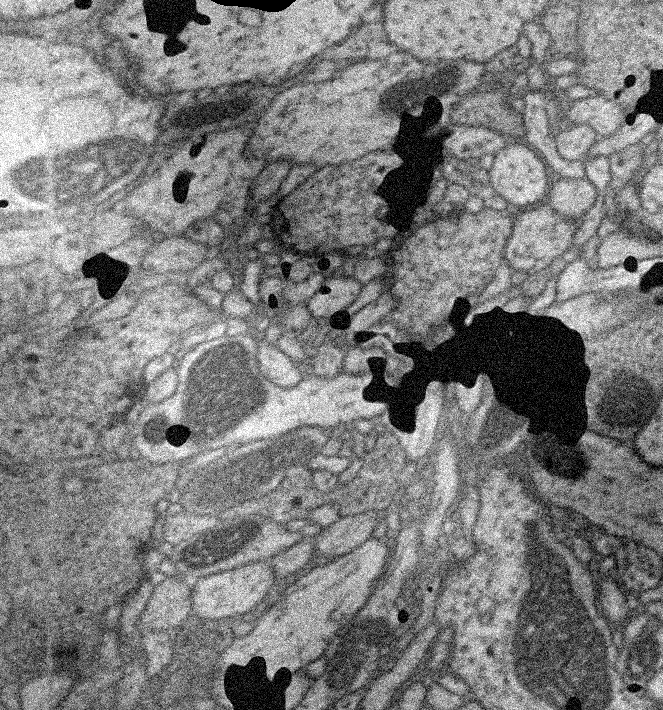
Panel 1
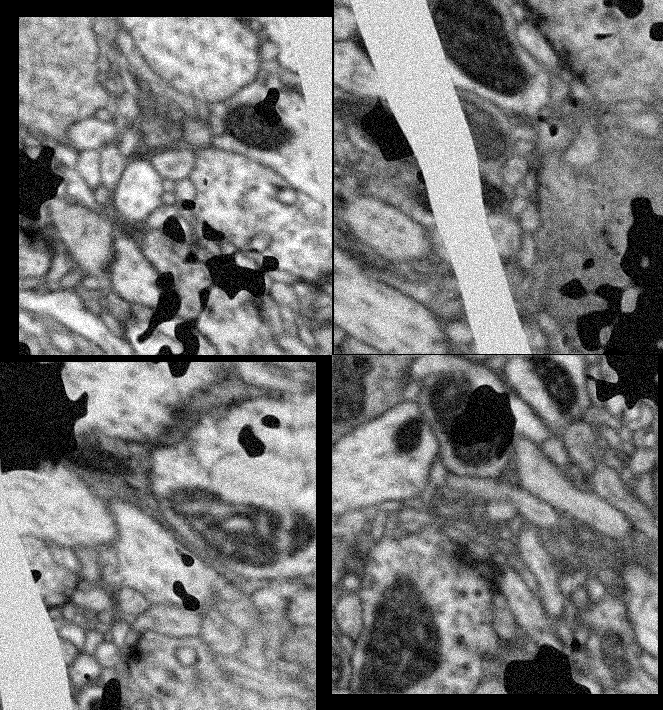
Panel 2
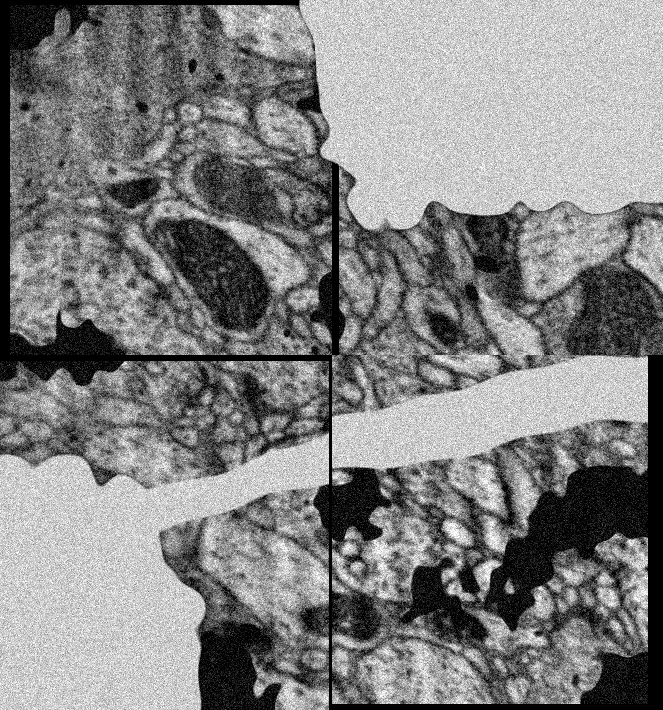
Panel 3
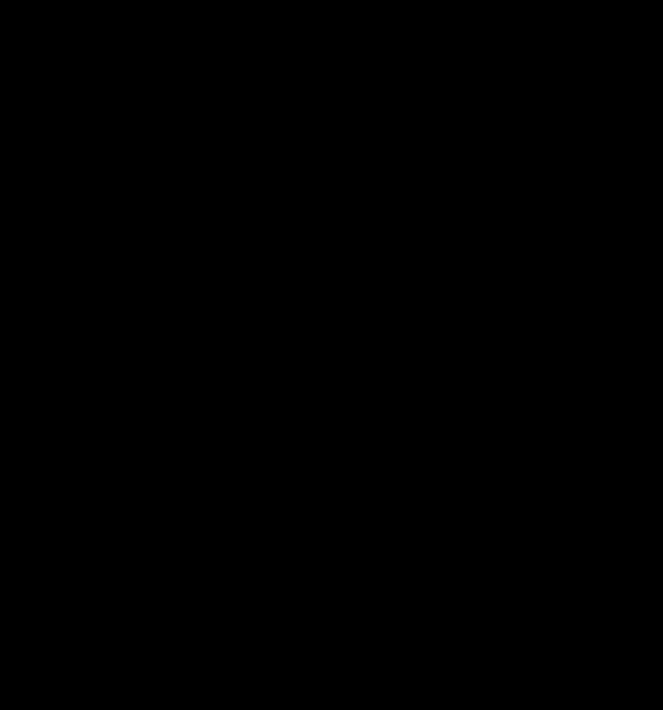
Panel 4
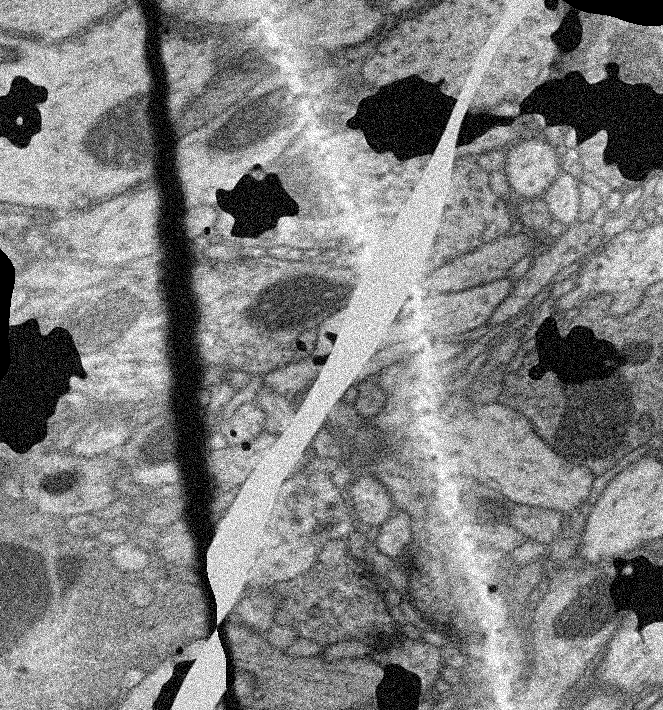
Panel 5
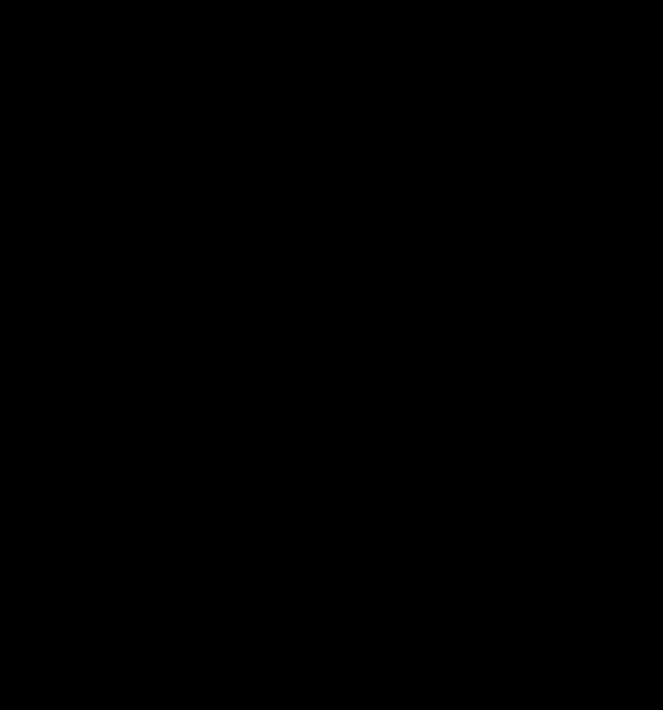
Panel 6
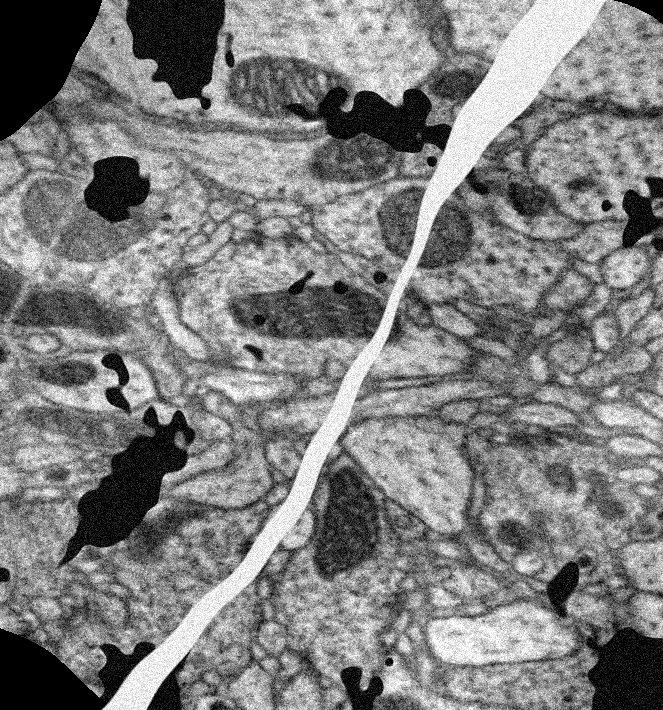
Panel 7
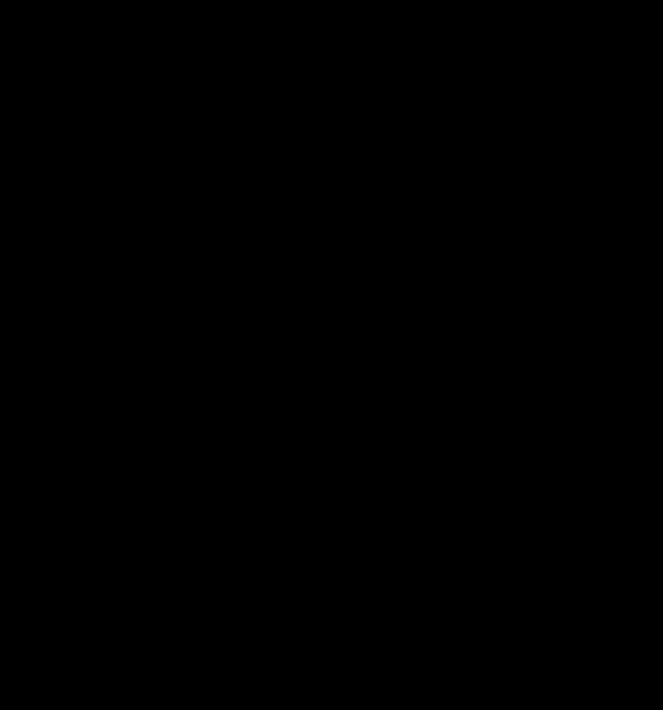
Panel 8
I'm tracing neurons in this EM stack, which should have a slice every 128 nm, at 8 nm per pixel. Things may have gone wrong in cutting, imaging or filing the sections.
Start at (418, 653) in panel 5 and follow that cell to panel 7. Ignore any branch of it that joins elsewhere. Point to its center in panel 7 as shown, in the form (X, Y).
(252, 691)

